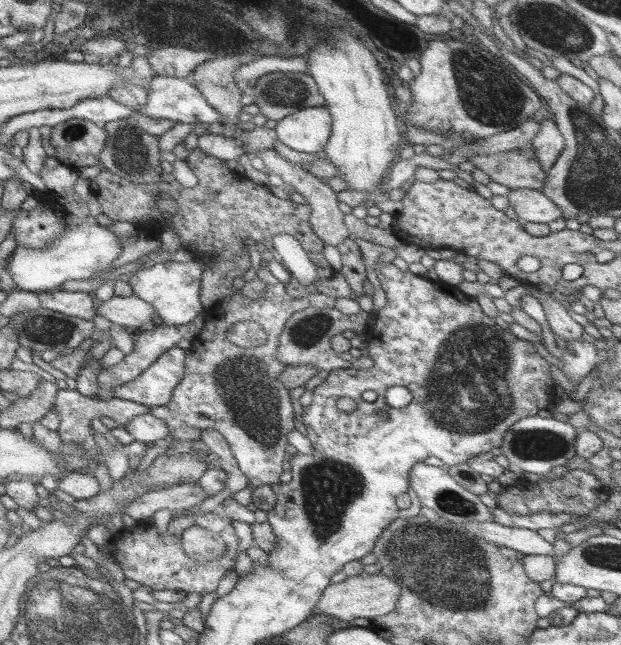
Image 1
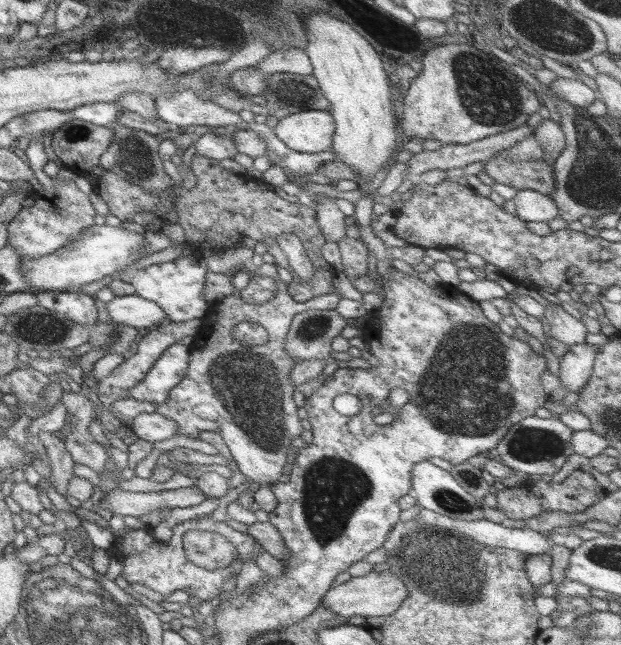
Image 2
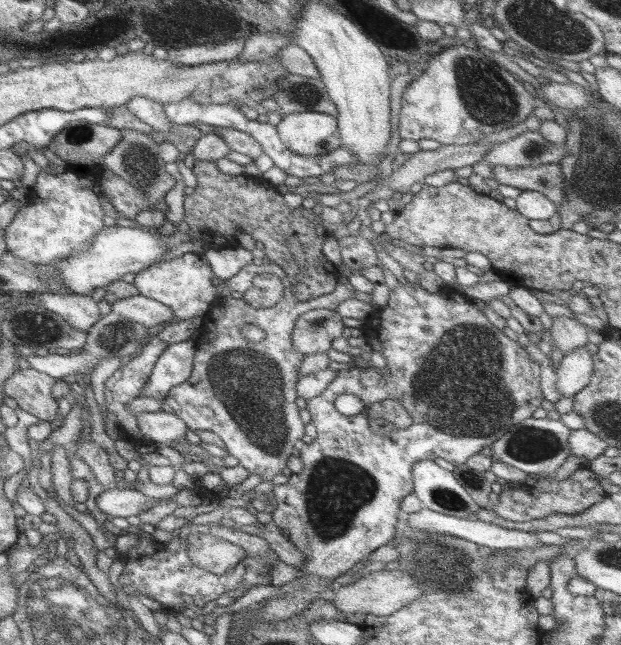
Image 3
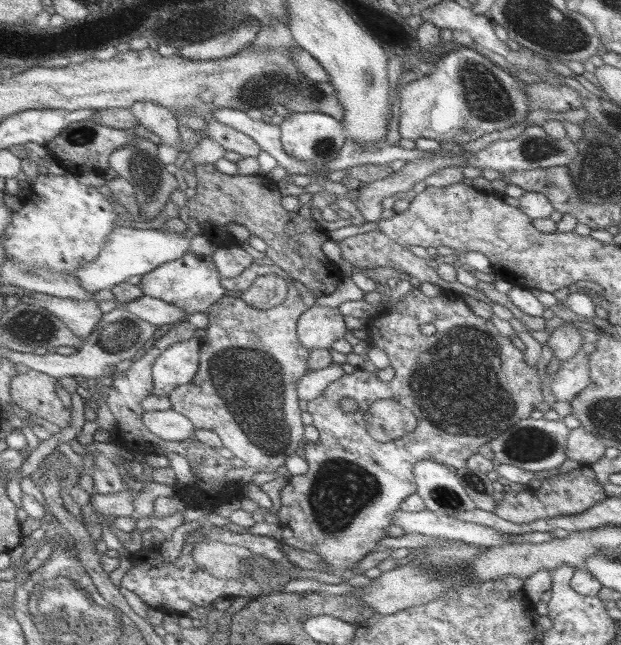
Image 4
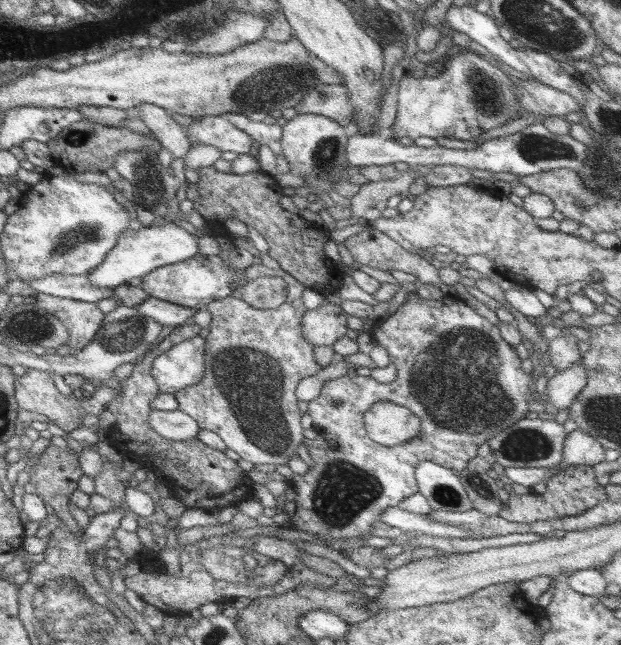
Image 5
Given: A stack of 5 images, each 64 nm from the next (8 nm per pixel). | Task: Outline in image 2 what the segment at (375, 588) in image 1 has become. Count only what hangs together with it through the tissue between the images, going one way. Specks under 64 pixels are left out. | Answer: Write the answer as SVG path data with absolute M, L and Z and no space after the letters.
M371 571L365 576L350 578L339 585L333 584L322 596L320 604L342 617L363 616L364 618L391 614L408 595L406 584L389 571Z

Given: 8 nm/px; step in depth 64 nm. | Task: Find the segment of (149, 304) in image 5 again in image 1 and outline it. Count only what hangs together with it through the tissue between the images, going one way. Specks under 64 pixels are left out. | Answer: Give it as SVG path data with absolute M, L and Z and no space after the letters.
M132 294L126 297L113 295L96 308L95 318L106 318L128 331L151 329L158 320L154 310Z

